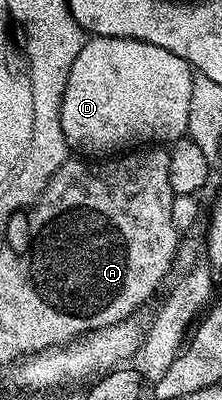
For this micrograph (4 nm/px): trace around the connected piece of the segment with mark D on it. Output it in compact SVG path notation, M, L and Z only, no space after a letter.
M90 36L85 39L82 43L82 47L80 48L80 52L76 56L76 60L72 64L72 72L68 72L68 84L64 88L64 96L62 97L62 107L60 108L60 134L66 137L66 142L70 146L75 146L78 150L83 150L83 155L86 156L102 156L105 150L114 150L110 152L118 152L123 148L121 146L126 146L129 142L138 142L134 144L170 144L173 143L175 139L179 139L183 137L187 133L186 125L188 124L188 108L192 102L192 84L194 83L194 75L195 71L190 67L186 61L183 60L180 56L176 56L176 52L168 52L168 48L160 48L156 44L148 44L147 42L141 42L140 40L136 40L135 38L103 38L101 36Z

